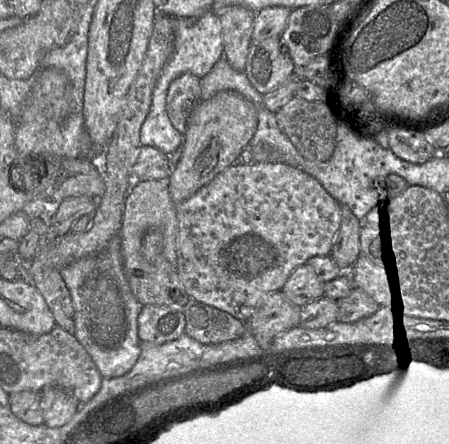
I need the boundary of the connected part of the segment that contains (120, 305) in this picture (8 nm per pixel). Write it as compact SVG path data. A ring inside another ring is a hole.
M114 236L102 250L60 270L74 308L74 336L91 357L102 377L128 372L141 352L138 317L143 305L131 291L123 265L121 238Z

